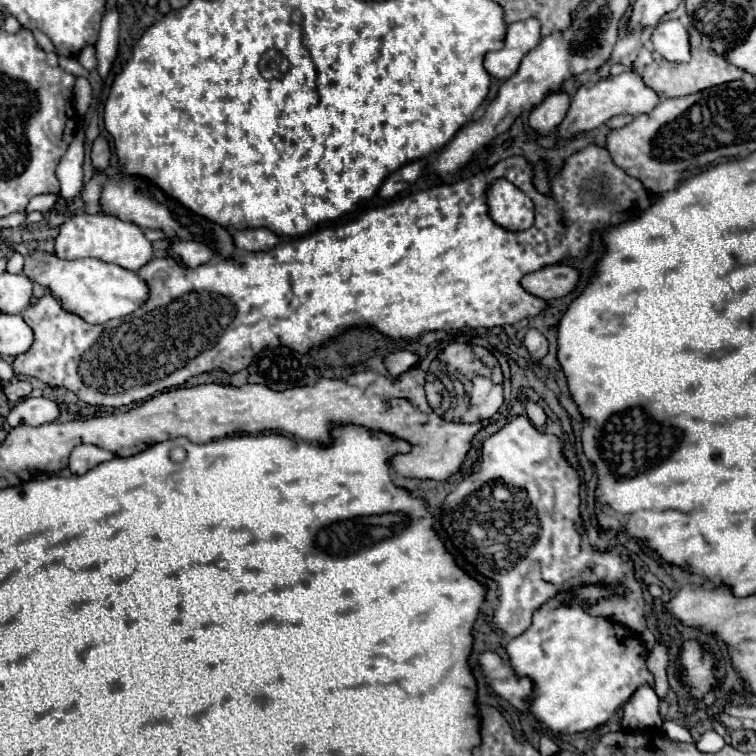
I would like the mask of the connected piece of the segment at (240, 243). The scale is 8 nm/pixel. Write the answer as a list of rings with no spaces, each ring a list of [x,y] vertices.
[[[232,230],[232,240],[236,248],[246,252],[268,252],[278,244],[278,236],[270,230]]]

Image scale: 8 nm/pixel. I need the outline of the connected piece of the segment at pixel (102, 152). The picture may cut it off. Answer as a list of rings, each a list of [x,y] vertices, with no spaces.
[[[98,136],[94,140],[94,146],[92,146],[92,164],[96,168],[106,168],[110,164],[110,154],[112,154],[112,150],[110,150],[108,140]]]

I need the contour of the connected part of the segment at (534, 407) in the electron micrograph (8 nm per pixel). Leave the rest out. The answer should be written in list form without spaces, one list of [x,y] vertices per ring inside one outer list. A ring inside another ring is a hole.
[[[528,398],[526,401],[526,414],[536,426],[542,426],[546,422],[546,414],[544,414],[542,406]]]

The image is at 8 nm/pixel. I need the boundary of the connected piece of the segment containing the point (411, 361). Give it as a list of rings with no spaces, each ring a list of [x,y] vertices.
[[[396,352],[396,354],[388,354],[386,368],[388,368],[390,376],[394,378],[394,376],[400,376],[402,372],[410,370],[412,366],[416,366],[418,360],[420,358],[416,354],[412,354],[412,352]]]

